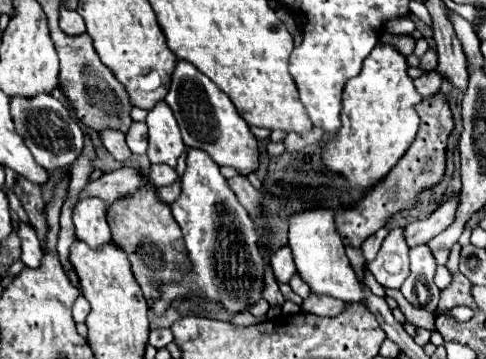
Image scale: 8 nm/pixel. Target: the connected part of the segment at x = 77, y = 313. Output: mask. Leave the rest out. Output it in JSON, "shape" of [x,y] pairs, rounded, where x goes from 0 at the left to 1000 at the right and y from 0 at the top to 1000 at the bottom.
{"shape":[[[163,822],[158,838],[154,838],[154,850],[150,850],[150,889],[158,900],[171,900],[175,883],[179,883],[179,872],[183,872],[183,844],[179,844],[179,833],[171,822]]]}

